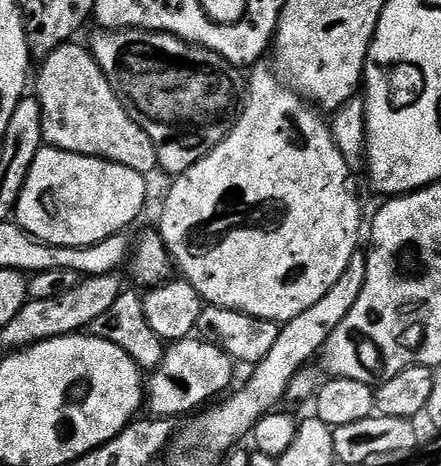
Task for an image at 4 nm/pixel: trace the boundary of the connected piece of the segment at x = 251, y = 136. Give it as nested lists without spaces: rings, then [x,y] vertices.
[[[260,67],[251,69],[253,72],[248,80],[248,93],[245,96],[243,93],[238,115],[226,135],[197,164],[190,166],[190,170],[181,172],[171,181],[172,189],[164,200],[158,231],[175,271],[187,280],[188,285],[200,295],[205,305],[234,310],[283,326],[288,321],[298,318],[302,310],[310,310],[314,302],[326,298],[326,294],[330,294],[330,286],[334,286],[334,282],[342,278],[342,274],[357,255],[356,243],[360,240],[360,200],[356,197],[356,184],[352,181],[354,172],[348,168],[346,159],[342,158],[338,146],[335,145],[329,121],[307,100],[290,91],[271,67]]]

